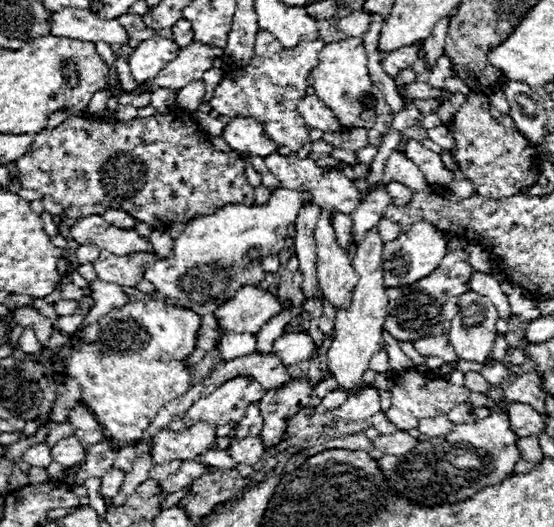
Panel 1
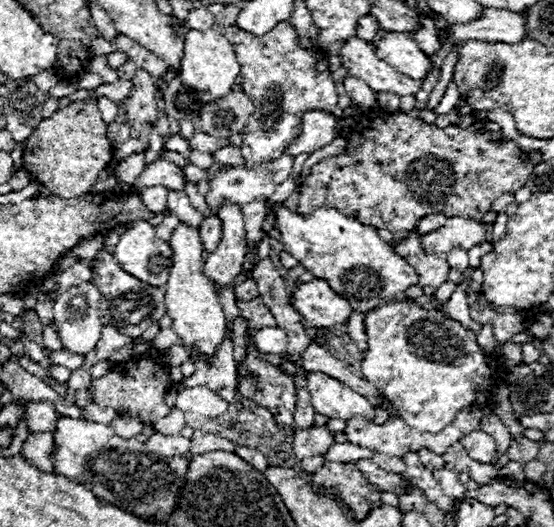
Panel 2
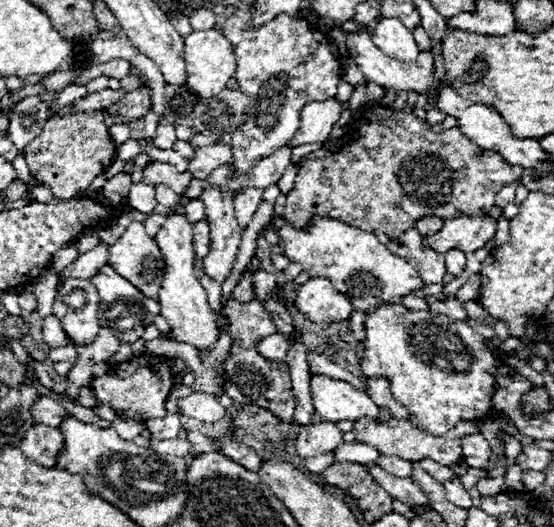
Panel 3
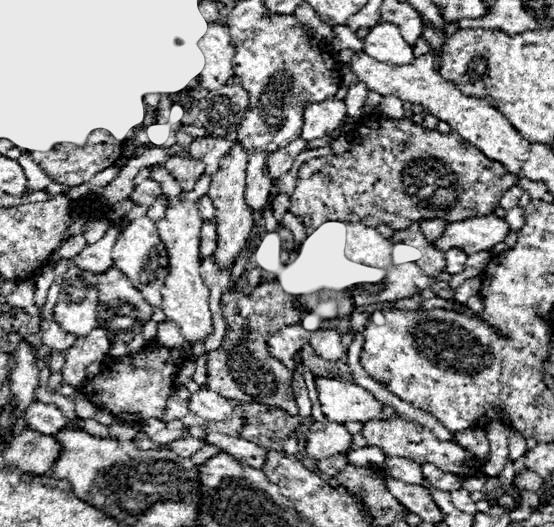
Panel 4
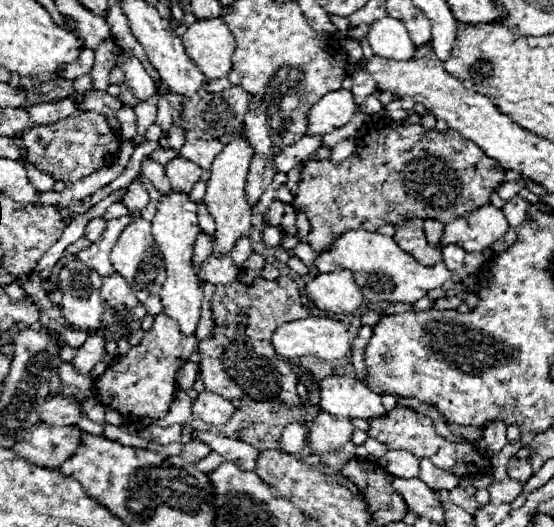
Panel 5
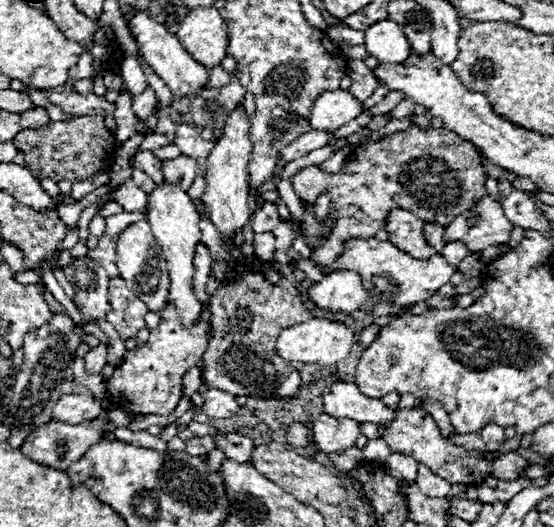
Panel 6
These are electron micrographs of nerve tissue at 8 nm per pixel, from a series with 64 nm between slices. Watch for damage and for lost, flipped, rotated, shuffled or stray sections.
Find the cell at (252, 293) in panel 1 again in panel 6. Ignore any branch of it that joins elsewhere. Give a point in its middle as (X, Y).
(341, 293)

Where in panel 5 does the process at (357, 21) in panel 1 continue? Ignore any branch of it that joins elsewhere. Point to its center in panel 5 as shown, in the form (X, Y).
(203, 7)

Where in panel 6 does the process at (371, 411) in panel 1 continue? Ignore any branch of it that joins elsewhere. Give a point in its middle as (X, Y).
(218, 405)

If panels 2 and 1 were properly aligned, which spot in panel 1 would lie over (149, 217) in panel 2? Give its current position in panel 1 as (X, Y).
(412, 215)

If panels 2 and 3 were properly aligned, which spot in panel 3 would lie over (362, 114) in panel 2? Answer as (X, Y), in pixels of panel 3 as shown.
(359, 107)

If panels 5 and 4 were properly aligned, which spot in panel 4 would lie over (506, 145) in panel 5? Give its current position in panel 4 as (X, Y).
(506, 149)

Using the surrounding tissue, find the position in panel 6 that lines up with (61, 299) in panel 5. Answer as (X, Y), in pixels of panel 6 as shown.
(70, 300)

